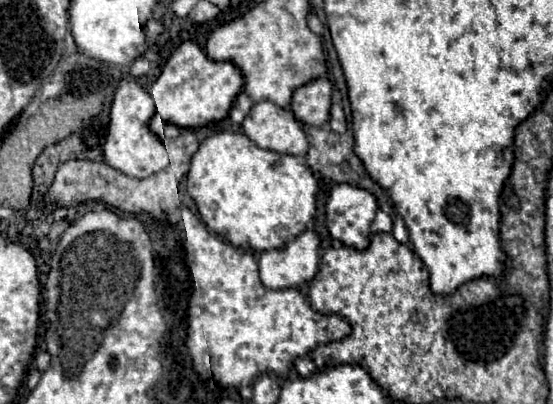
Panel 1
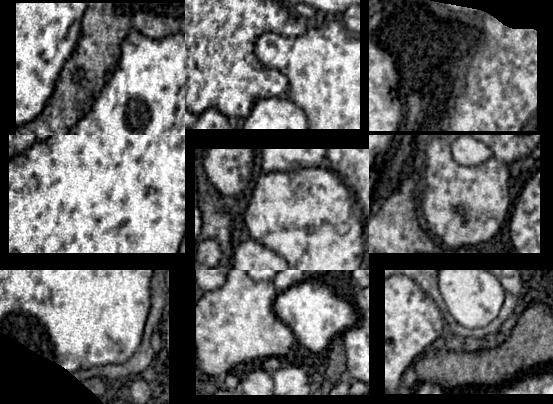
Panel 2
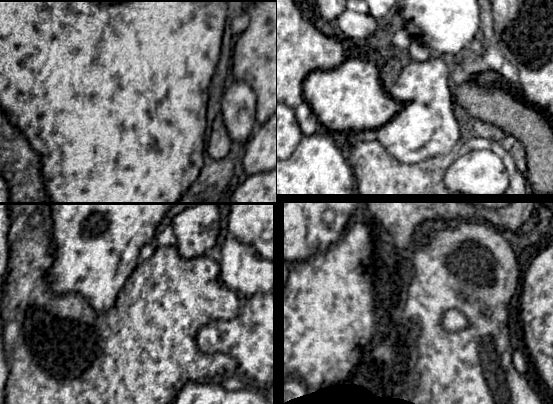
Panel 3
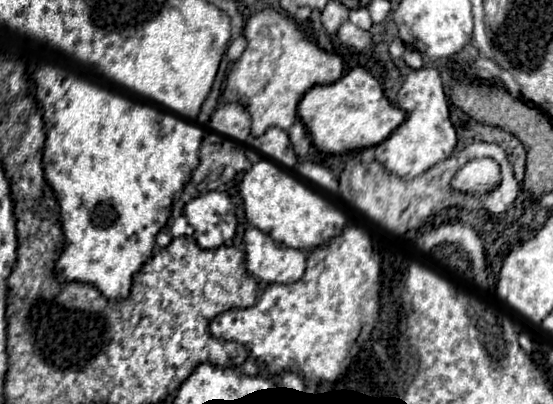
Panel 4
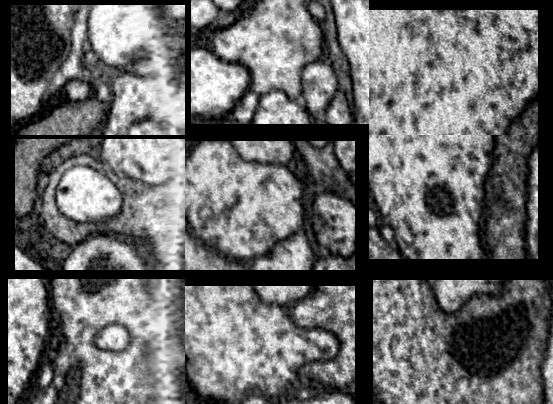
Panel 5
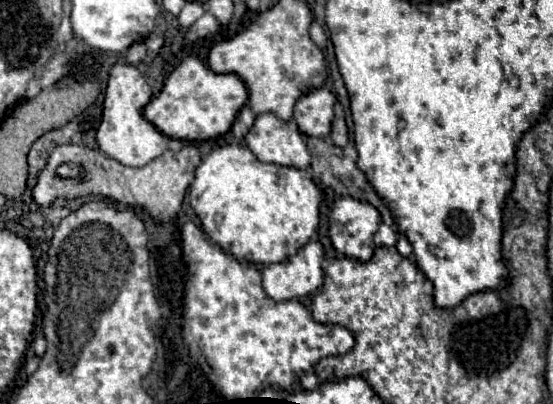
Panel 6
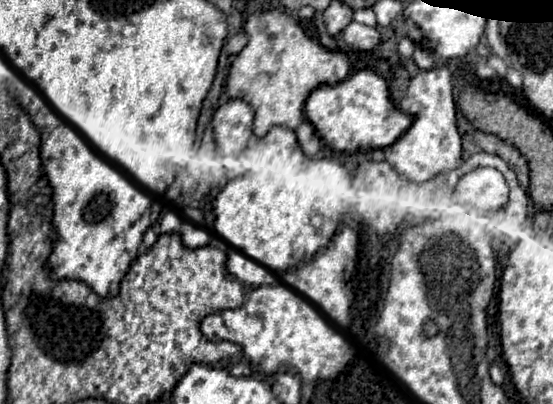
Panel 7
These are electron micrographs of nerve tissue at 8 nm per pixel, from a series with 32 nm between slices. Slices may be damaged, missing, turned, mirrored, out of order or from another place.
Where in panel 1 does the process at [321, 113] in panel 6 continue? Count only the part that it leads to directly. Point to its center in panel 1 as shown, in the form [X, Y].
[312, 104]

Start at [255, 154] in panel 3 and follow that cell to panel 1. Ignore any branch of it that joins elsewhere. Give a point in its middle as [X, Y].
[271, 128]

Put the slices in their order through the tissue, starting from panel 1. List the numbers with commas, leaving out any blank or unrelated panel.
1, 6, 4, 7, 3, 5, 2

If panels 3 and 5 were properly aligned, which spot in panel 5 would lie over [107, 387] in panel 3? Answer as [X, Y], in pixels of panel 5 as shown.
[444, 385]

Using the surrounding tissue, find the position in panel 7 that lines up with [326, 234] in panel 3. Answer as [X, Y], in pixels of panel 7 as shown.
[313, 241]

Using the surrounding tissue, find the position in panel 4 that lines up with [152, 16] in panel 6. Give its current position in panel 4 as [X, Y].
[397, 22]

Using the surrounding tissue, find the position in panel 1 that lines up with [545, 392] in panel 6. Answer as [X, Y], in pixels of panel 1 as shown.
[542, 379]

